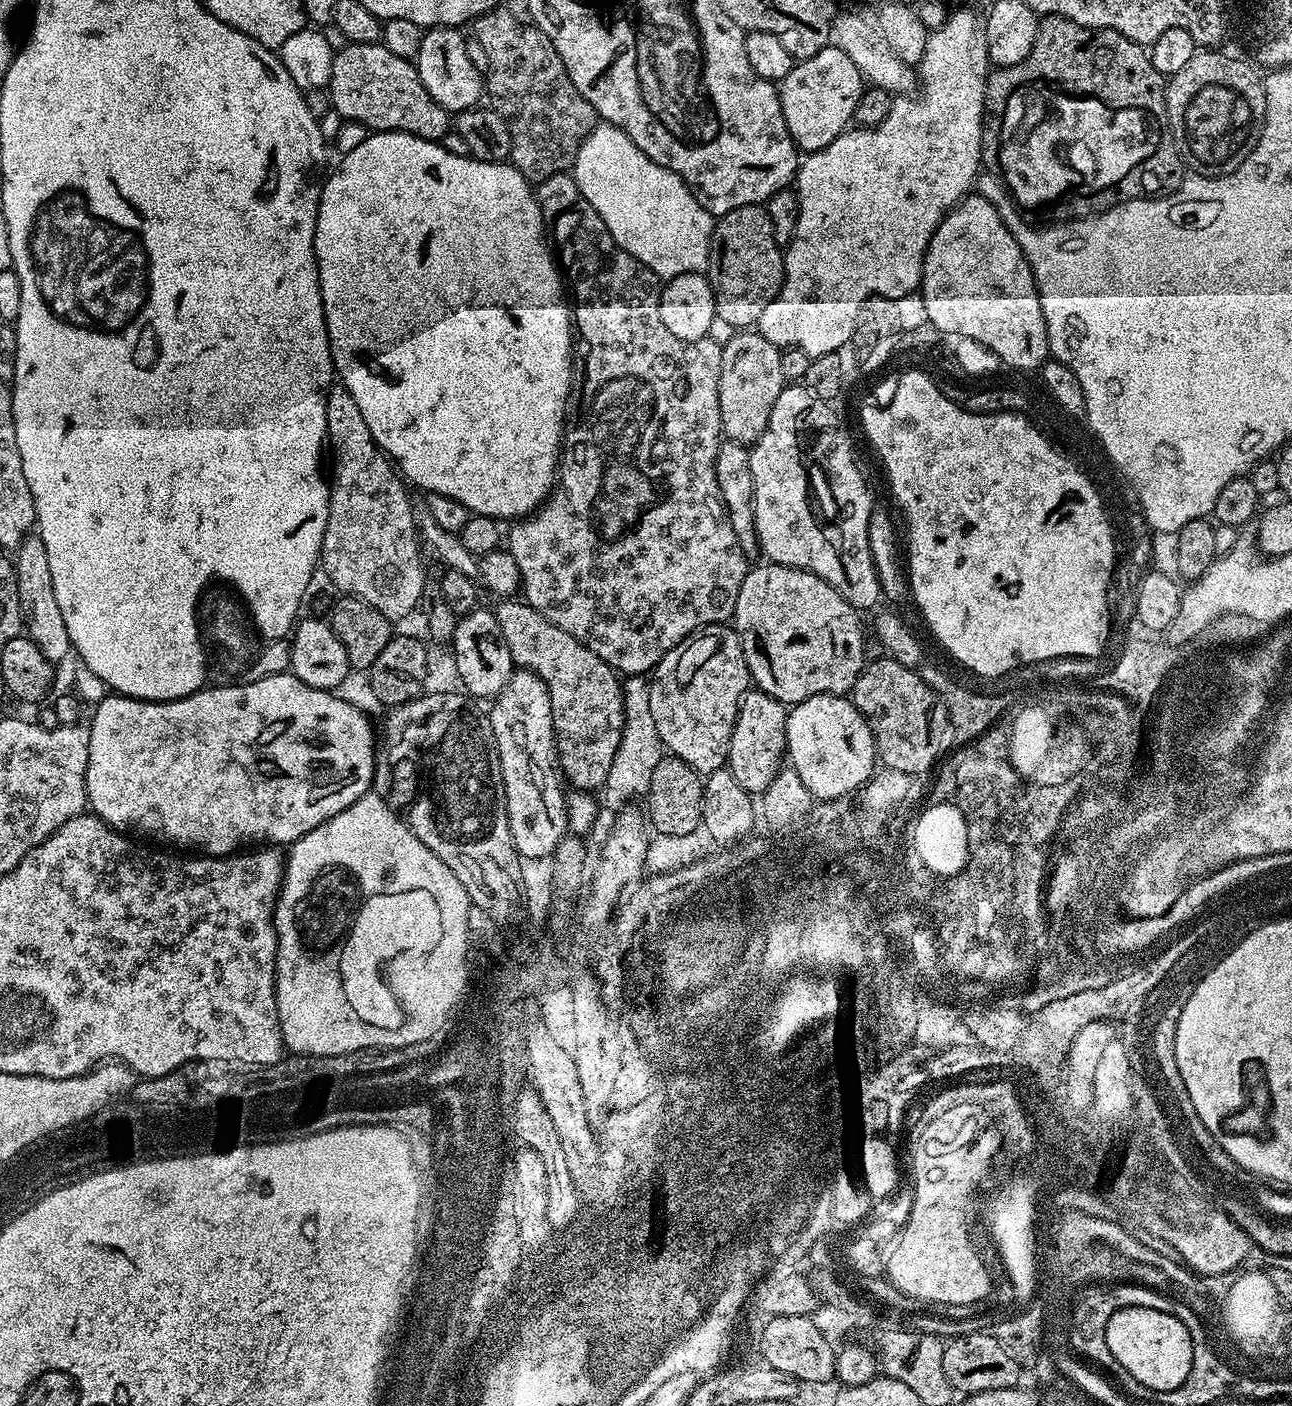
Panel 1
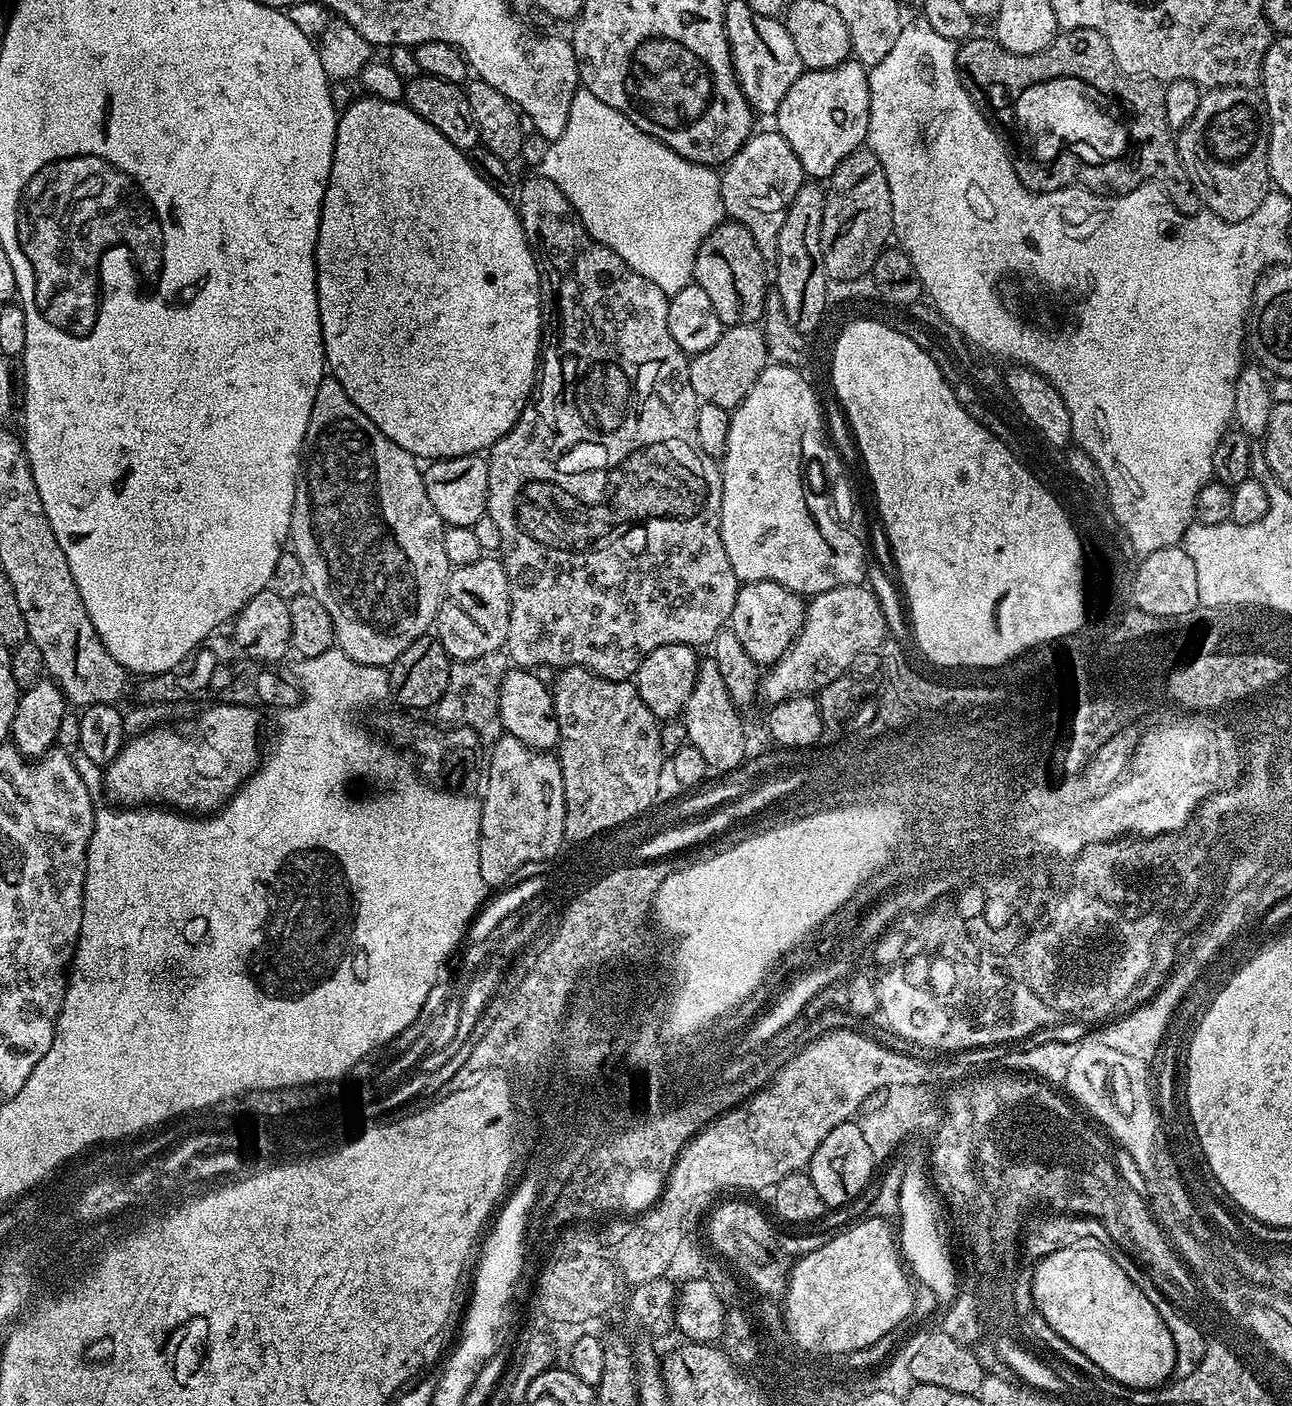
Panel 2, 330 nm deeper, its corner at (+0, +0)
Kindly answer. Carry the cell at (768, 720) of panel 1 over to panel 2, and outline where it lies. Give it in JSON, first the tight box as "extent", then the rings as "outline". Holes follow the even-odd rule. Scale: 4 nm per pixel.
{"extent":[682,658,748,774],"outline":[[[711,658],[700,660],[700,668],[696,672],[694,690],[688,703],[684,706],[682,721],[686,728],[687,743],[694,745],[702,758],[706,758],[709,769],[716,768],[720,774],[737,771],[744,764],[748,752],[748,736],[744,733],[744,724],[740,721],[741,709],[730,698],[730,690],[726,690],[726,682],[722,682],[722,673],[718,671],[718,662]]]}

